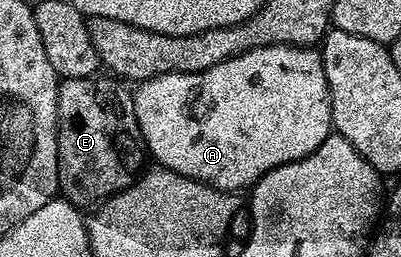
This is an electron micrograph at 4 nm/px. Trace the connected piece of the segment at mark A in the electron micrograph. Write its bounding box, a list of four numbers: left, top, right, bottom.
[133,45,332,191]

